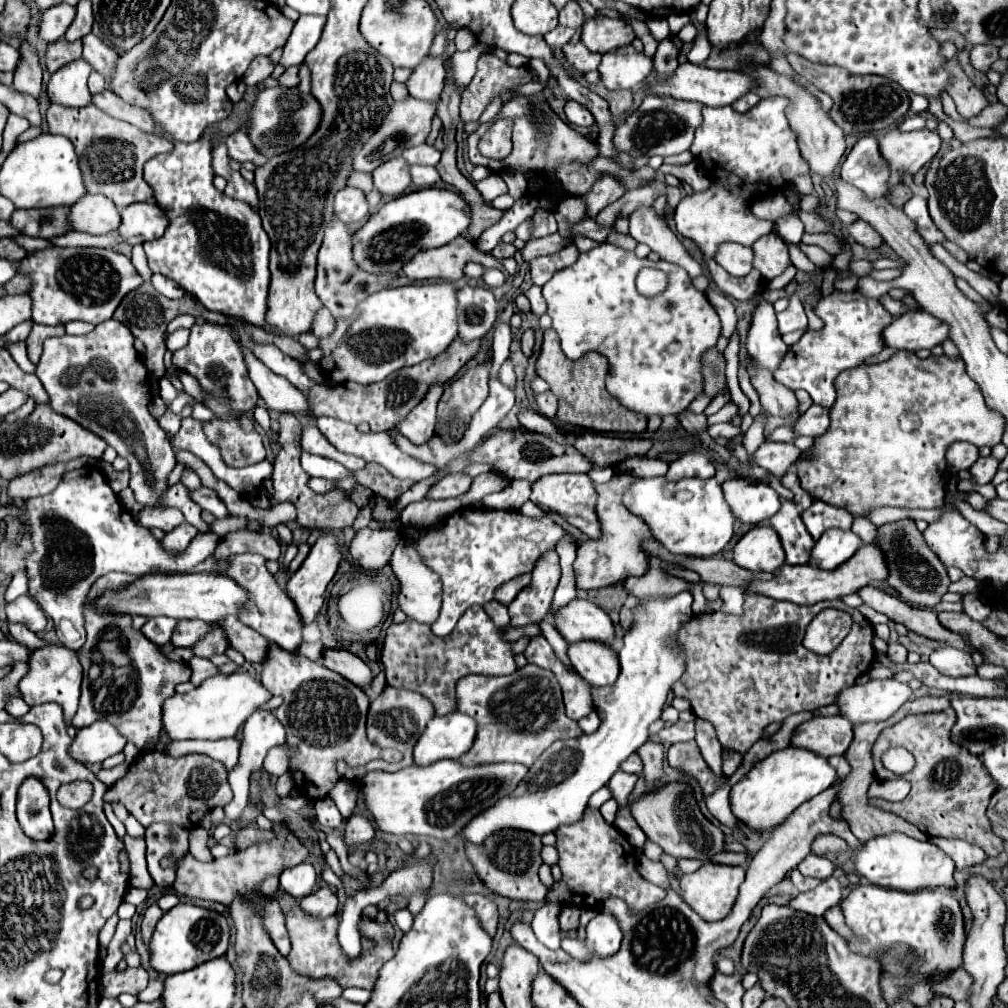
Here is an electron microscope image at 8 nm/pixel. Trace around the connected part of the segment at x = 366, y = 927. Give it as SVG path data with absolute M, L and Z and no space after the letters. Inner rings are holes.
M294 905L288 913L286 913L286 927L290 933L290 941L292 941L292 949L288 953L288 963L290 967L304 977L310 979L322 979L322 977L330 977L334 981L340 983L340 987L360 987L360 989L372 989L376 977L378 977L378 969L394 957L394 949L392 947L392 939L394 939L394 925L388 923L378 923L374 919L362 917L360 919L360 935L368 941L372 941L372 949L362 951L358 957L348 959L348 955L342 951L340 943L338 943L338 925L340 925L340 915L330 915L326 919L316 919L310 913L306 913L304 909L300 909L298 905Z

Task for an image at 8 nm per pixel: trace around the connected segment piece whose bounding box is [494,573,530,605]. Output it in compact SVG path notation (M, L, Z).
M530 573L528 575L520 575L520 577L512 579L512 581L506 581L504 585L500 585L496 589L494 599L498 603L502 603L502 605L510 605L514 601L516 593L520 593L520 589L524 589L524 585L528 585L528 581L530 581Z

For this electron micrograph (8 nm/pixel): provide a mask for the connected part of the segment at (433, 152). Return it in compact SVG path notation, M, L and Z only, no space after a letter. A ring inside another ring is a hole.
M426 143L406 149L402 155L410 165L432 165L434 167L440 161L440 151L432 145L426 145Z

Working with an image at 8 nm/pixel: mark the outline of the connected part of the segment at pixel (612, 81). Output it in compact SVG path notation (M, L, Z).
M632 45L612 49L602 55L598 65L600 83L614 89L638 89L642 81L652 73L652 59L644 53L638 53Z

